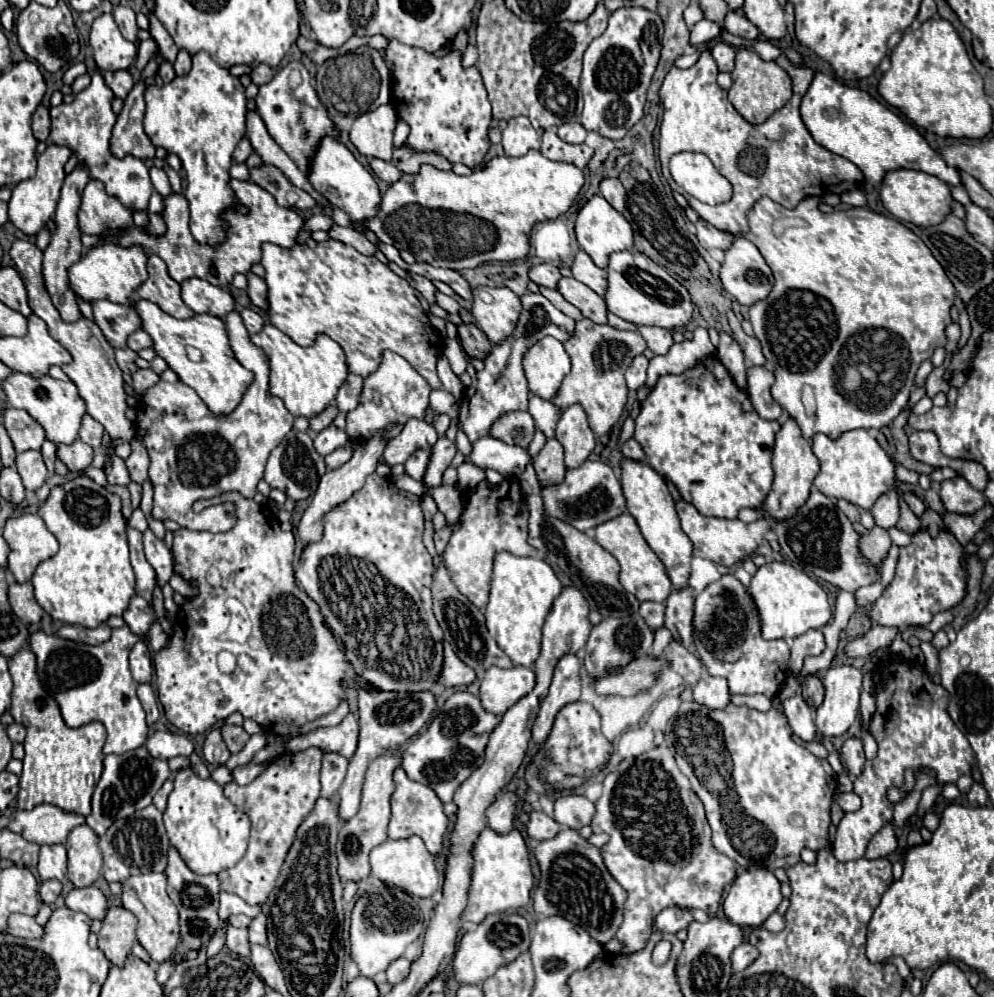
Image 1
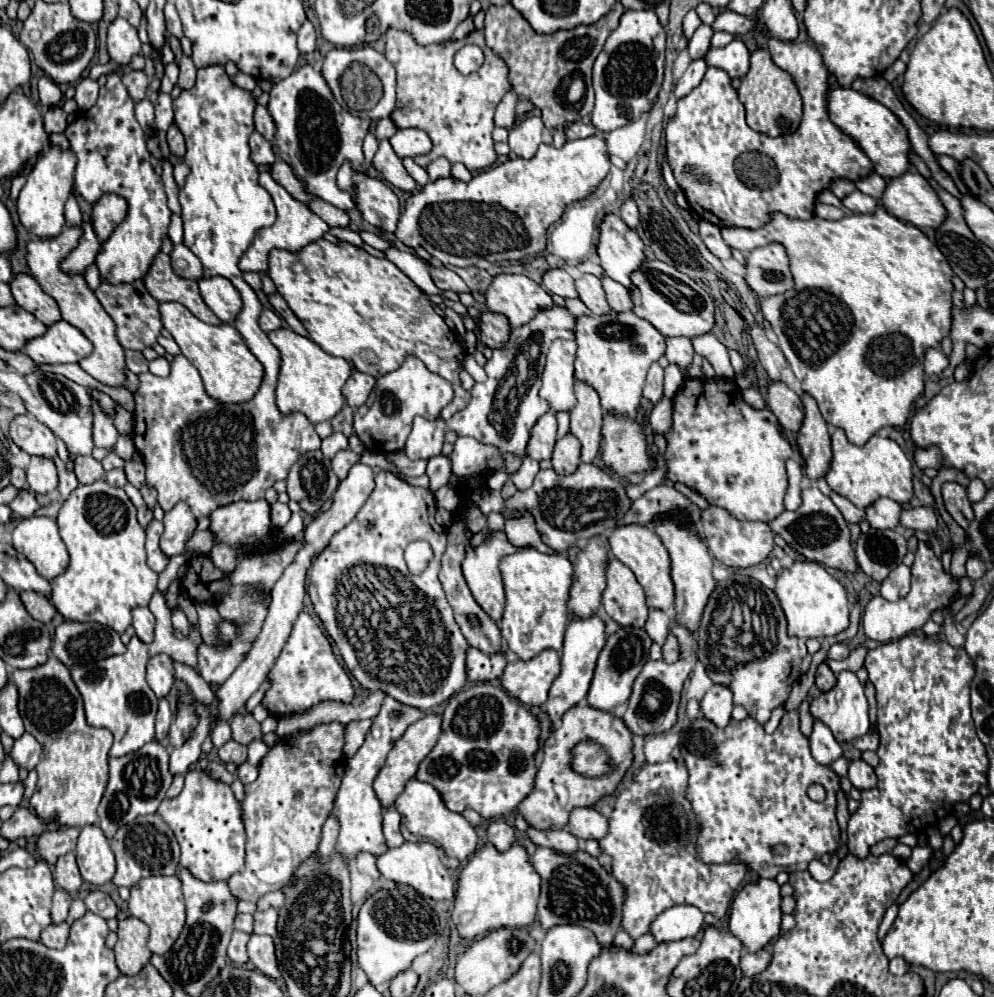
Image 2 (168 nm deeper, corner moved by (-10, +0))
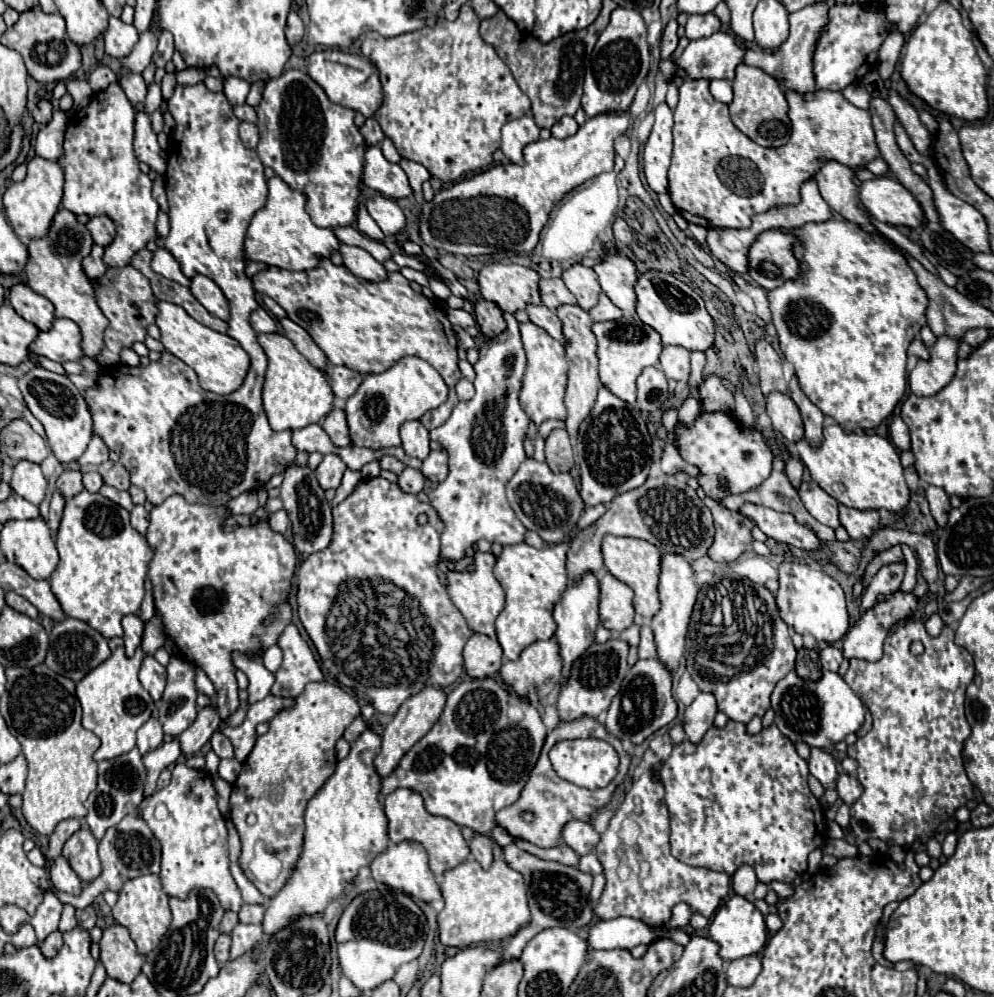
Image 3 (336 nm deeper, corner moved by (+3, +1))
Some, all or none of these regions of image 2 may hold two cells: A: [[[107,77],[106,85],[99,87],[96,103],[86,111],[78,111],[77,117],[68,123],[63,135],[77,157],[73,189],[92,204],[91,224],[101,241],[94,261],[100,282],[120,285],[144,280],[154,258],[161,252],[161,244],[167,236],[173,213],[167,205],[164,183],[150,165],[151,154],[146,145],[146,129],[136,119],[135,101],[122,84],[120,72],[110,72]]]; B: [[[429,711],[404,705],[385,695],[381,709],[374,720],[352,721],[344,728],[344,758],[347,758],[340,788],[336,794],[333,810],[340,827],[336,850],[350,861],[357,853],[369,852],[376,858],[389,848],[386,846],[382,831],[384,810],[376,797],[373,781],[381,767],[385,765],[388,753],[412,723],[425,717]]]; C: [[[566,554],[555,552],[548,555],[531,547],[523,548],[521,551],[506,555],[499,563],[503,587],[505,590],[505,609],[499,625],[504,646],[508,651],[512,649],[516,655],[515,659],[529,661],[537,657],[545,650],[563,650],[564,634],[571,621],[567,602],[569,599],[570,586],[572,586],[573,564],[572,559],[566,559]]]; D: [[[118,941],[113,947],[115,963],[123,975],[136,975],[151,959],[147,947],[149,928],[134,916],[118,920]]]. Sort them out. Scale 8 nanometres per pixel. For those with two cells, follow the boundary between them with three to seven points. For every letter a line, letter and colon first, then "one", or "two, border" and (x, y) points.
A: two, border (93, 204), (105, 192), (119, 194), (127, 203), (125, 216), (101, 242)
B: two, border (373, 720), (363, 742), (347, 758)
C: one
D: one

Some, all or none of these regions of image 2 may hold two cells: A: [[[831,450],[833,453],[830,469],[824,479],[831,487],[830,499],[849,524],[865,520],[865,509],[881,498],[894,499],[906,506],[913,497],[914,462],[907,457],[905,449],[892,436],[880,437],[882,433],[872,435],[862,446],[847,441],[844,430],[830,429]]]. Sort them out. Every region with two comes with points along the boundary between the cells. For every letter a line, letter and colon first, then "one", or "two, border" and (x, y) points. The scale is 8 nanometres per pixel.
A: two, border (832, 492), (835, 491), (845, 496), (864, 510)

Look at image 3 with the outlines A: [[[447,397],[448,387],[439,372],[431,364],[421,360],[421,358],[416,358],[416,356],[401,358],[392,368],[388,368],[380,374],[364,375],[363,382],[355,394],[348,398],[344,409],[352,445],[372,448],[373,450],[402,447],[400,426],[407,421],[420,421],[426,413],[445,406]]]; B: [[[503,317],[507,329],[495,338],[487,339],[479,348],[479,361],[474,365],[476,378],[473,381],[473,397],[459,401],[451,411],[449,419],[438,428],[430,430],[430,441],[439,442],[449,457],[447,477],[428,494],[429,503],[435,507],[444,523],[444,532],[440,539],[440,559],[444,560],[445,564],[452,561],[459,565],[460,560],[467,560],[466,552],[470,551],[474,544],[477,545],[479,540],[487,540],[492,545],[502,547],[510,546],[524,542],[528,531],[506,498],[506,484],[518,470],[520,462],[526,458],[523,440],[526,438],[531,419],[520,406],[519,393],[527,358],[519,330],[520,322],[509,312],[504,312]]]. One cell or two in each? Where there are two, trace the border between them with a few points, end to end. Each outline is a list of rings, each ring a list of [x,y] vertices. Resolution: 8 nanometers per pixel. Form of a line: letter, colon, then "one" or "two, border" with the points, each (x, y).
A: one
B: one

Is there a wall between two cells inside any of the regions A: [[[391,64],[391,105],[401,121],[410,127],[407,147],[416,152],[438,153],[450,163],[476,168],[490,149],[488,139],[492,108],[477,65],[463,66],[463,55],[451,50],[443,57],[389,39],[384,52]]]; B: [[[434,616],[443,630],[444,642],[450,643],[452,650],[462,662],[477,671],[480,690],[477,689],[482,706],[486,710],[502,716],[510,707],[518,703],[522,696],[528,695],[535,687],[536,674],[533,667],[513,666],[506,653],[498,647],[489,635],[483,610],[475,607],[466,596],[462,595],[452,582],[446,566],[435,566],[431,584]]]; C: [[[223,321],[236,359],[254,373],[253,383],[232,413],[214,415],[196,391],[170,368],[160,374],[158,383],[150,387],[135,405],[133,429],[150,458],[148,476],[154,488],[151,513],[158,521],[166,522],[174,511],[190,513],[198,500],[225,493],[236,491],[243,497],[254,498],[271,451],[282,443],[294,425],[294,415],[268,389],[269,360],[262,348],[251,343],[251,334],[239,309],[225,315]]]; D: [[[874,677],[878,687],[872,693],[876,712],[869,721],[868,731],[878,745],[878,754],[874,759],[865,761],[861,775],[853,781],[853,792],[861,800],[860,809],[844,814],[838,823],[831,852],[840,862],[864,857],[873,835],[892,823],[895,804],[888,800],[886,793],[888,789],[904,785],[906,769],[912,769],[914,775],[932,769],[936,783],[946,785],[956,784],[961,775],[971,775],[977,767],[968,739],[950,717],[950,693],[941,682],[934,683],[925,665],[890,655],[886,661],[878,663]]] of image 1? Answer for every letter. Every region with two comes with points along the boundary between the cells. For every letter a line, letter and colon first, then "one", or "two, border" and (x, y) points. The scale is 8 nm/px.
A: one
B: two, border (513, 666), (503, 668), (492, 665), (481, 677)
C: one
D: one

